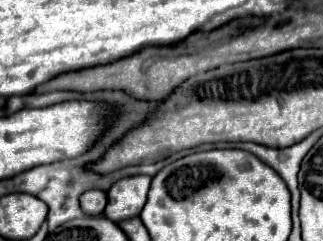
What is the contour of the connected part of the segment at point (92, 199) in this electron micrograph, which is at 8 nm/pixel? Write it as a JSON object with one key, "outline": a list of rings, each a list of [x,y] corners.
{"outline":[[[88,190],[80,196],[80,208],[88,214],[88,216],[98,216],[104,212],[106,208],[106,192],[102,190]]]}

